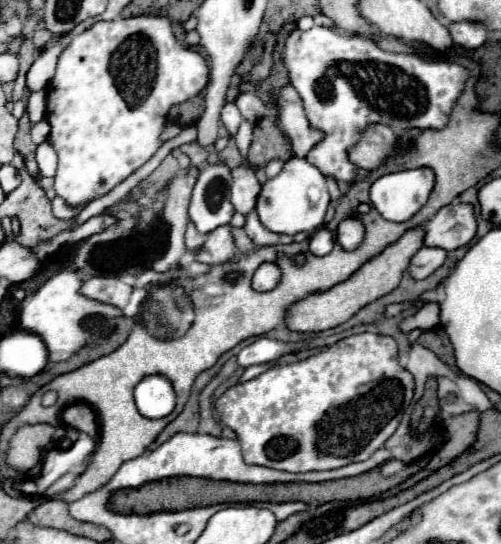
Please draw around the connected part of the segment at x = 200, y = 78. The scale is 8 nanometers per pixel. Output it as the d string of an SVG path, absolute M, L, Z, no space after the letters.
M135 16L111 22L95 22L89 30L75 36L61 52L57 72L47 92L47 122L51 126L49 144L59 154L55 192L69 206L83 206L109 194L127 176L139 170L159 148L161 132L167 124L169 108L197 96L209 78L203 56L183 46L171 32L167 16Z

